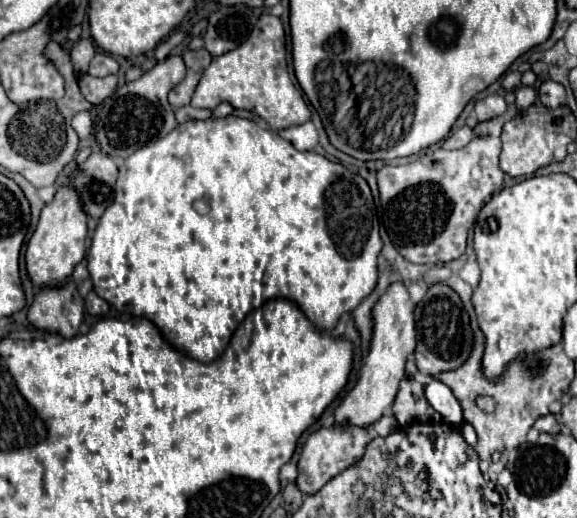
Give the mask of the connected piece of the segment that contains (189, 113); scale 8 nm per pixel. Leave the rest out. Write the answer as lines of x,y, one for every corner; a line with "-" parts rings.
183,106
183,108
177,108
175,110
175,116
177,116
177,122
183,124
183,122
189,122
189,120
205,120
211,116
211,110
201,110
201,108
193,108
193,106

